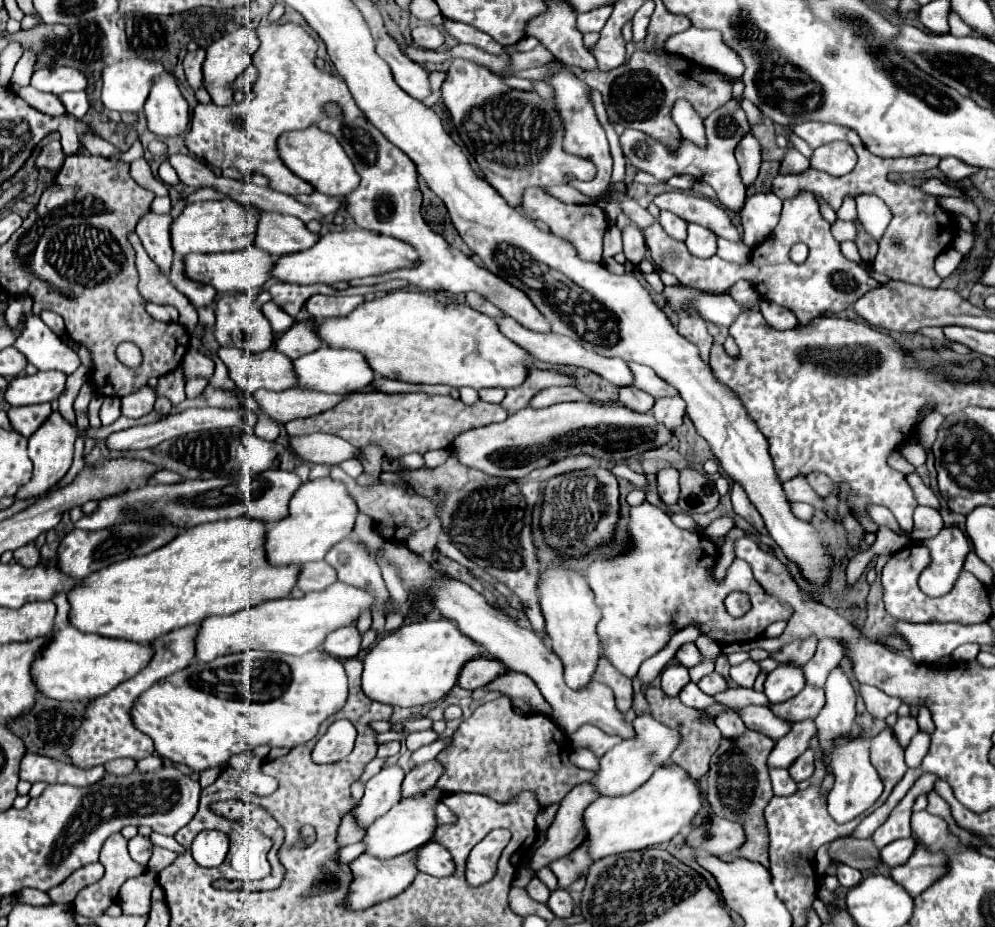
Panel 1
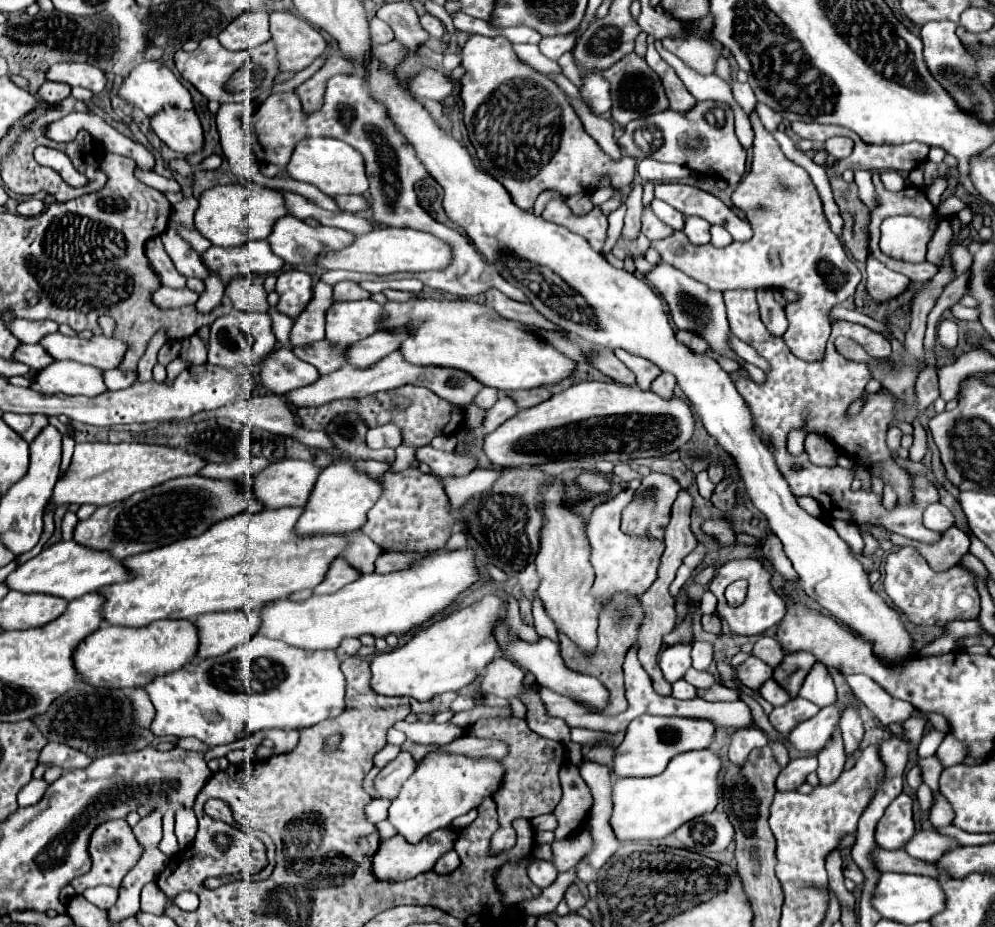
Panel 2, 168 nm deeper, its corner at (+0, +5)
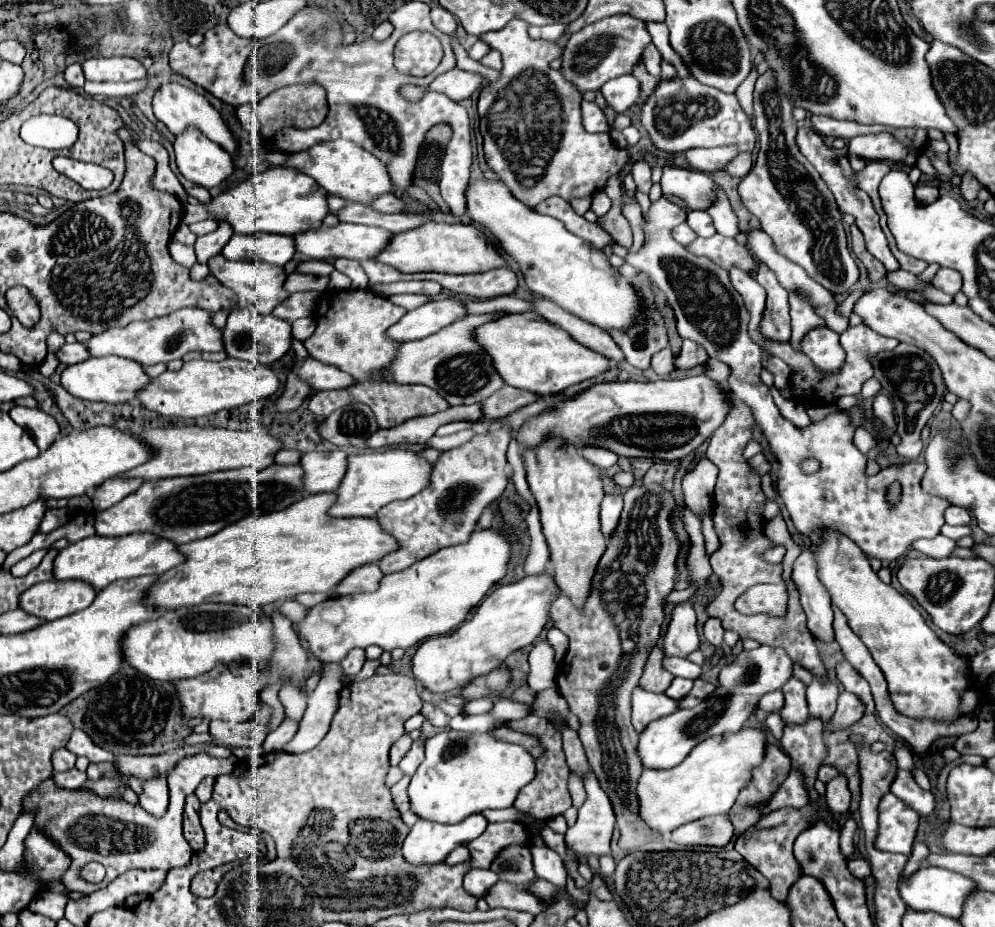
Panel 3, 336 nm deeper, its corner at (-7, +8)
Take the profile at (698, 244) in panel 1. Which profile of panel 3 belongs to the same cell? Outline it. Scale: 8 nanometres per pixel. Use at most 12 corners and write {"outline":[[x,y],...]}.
{"outline":[[690,210],[688,226],[698,236],[714,236],[716,228],[704,210]]}

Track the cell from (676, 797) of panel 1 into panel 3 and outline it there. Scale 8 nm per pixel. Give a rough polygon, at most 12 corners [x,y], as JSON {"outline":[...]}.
{"outline":[[766,728],[646,768],[640,816],[670,834],[726,814],[766,752]]}

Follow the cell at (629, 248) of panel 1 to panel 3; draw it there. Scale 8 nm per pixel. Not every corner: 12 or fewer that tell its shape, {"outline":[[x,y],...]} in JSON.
{"outline":[[646,160],[632,162],[632,176],[638,190],[648,192],[650,166]]}

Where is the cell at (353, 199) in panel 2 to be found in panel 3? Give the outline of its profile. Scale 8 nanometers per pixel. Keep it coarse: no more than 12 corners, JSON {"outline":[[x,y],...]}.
{"outline":[[384,194],[370,206],[380,212],[404,212],[402,198]]}

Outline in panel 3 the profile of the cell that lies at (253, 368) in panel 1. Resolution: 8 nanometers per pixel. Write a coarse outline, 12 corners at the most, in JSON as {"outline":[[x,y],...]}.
{"outline":[[314,358],[292,368],[314,390],[338,390],[354,384],[340,368]]}

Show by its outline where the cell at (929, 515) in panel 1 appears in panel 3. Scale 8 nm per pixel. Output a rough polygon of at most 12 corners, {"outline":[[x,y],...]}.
{"outline":[[948,506],[944,518],[952,526],[968,526],[970,512],[960,506]]}

